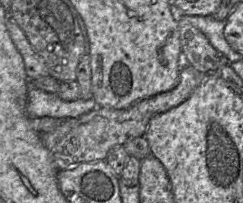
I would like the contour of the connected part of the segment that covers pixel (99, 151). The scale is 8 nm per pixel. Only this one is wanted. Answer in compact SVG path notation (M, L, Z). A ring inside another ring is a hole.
M188 65L181 70L179 83L172 90L141 99L124 109L97 106L78 117L63 119L62 123L52 132L39 133L41 140L50 151L58 171L75 167L84 162L106 160L113 147L143 136L155 114L166 112L187 100L206 76L206 72Z

